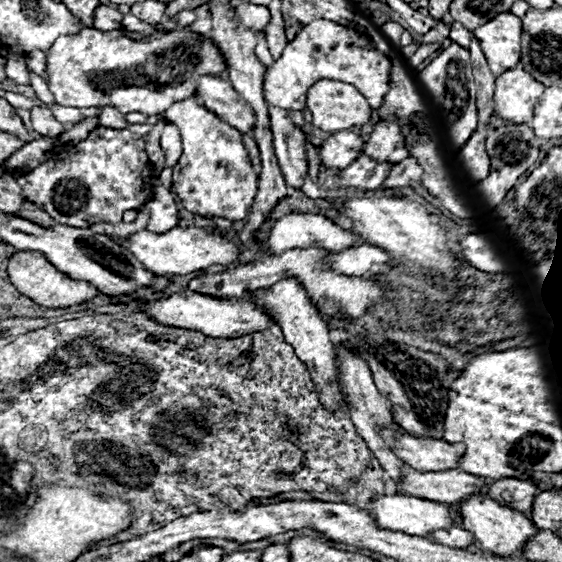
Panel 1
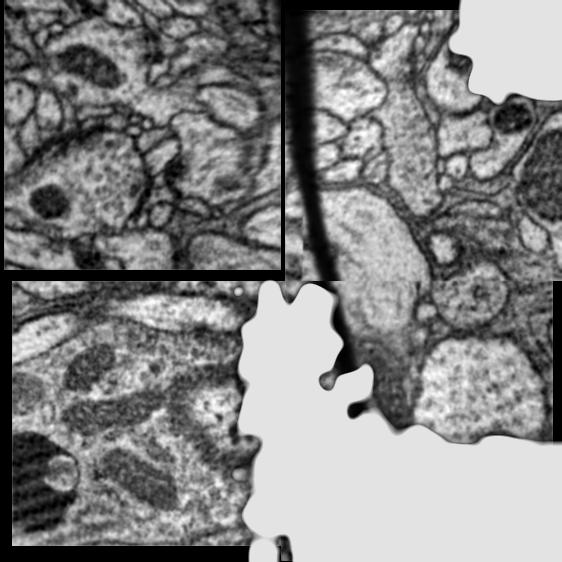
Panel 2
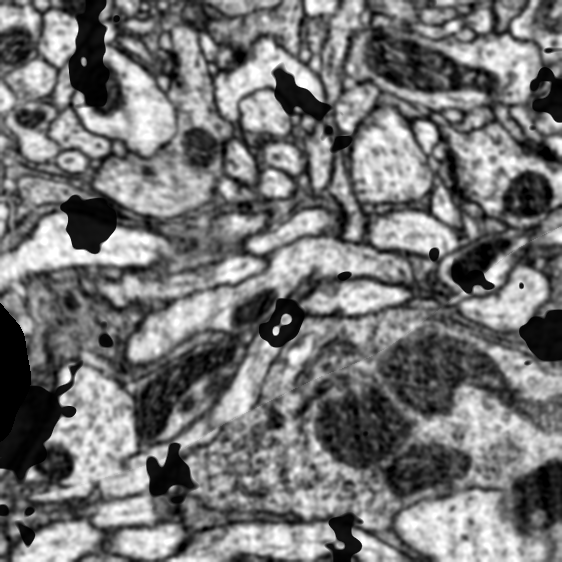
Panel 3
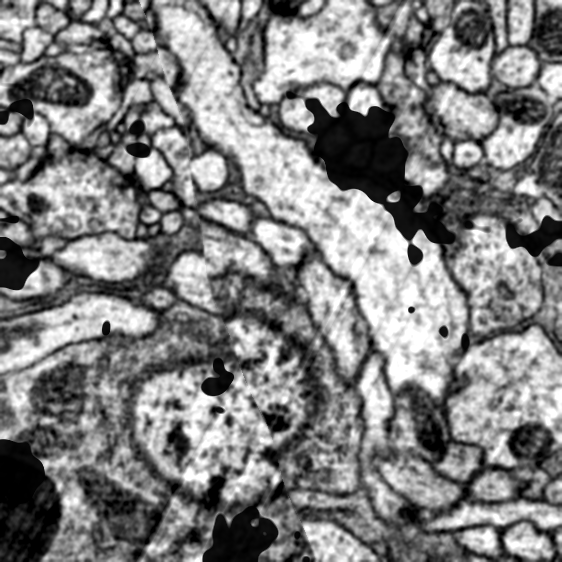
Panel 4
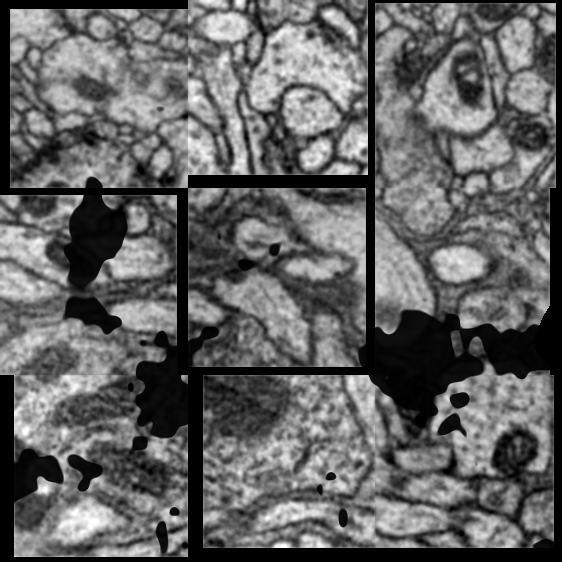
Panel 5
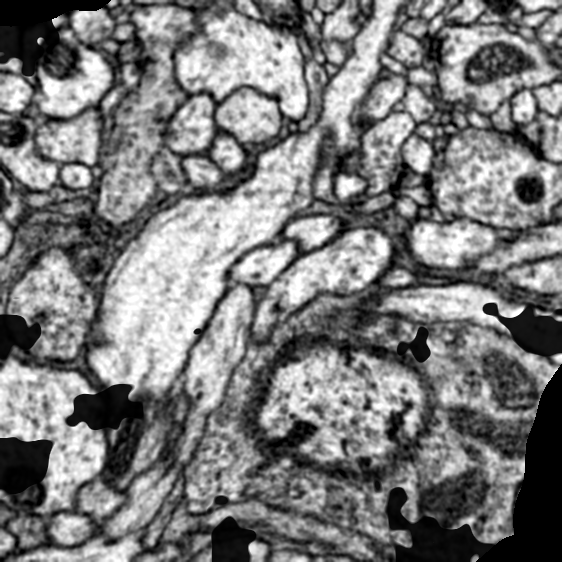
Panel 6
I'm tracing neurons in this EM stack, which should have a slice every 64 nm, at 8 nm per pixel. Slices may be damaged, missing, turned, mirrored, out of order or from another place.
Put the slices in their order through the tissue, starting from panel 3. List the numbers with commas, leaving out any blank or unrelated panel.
3, 1, 5, 2, 6, 4

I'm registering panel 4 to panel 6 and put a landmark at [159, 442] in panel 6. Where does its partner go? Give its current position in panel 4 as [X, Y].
[385, 415]

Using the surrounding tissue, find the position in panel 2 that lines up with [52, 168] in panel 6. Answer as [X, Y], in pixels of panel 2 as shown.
[473, 155]

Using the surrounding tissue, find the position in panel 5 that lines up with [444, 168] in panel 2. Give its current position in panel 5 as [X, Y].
[458, 183]

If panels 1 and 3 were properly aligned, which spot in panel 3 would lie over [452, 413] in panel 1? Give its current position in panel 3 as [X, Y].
[128, 426]

